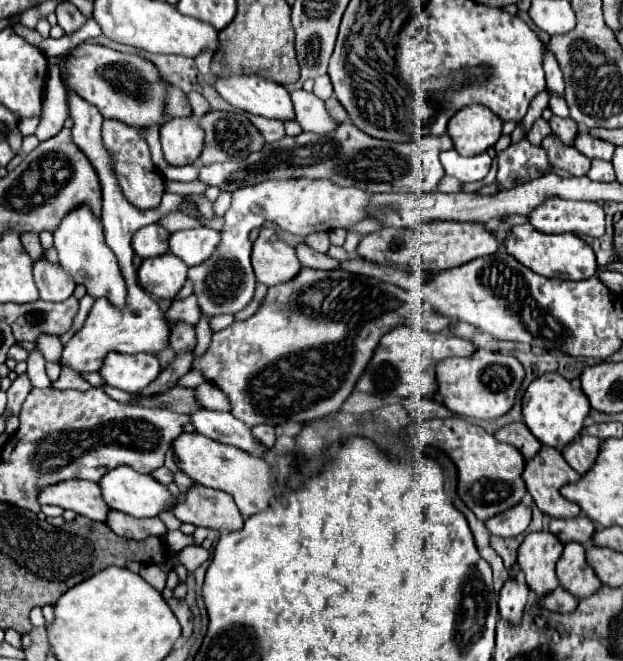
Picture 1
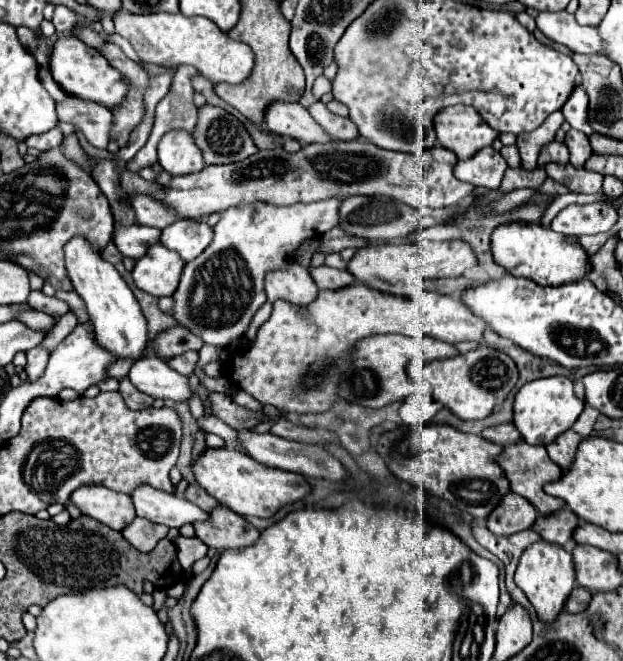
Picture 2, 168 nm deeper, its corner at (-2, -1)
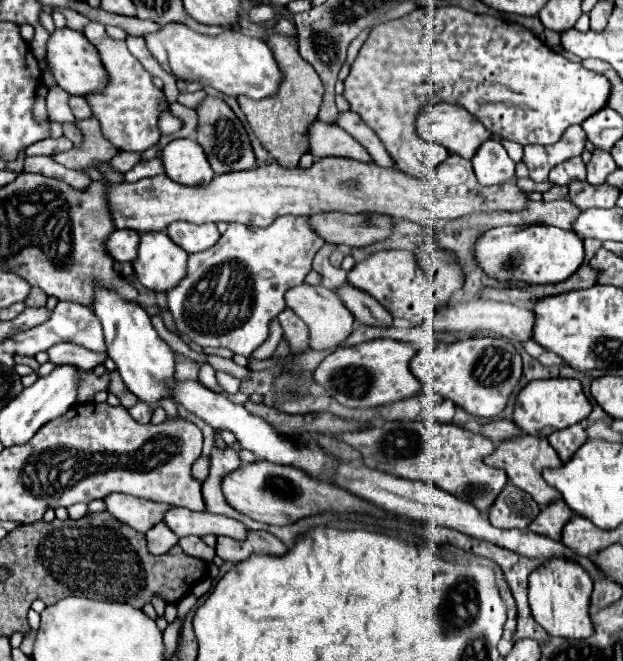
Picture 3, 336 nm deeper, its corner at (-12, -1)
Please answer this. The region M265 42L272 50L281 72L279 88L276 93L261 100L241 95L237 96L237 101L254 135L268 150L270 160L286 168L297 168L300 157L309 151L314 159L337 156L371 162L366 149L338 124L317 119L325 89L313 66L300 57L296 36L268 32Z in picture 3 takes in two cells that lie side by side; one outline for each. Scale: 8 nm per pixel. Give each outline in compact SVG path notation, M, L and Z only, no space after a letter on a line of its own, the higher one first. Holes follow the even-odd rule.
M268 32L265 42L281 72L279 88L276 93L261 100L237 96L238 105L254 135L268 150L270 160L286 168L297 168L300 157L309 151L308 128L317 119L325 89L313 66L300 57L296 36Z
M314 120L308 128L309 152L314 159L328 156L371 162L370 154L336 123Z

